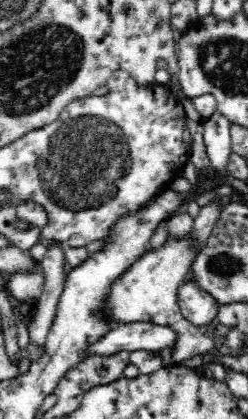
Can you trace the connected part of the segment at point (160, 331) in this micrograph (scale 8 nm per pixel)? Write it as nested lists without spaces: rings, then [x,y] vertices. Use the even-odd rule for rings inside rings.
[[[129,323],[119,325],[100,342],[91,344],[87,354],[114,354],[121,350],[161,351],[174,347],[177,333],[172,328],[153,323]]]

